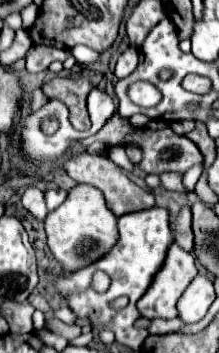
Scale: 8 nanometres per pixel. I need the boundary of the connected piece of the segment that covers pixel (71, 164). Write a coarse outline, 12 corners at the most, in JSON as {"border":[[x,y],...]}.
{"border":[[72,154],[64,170],[98,188],[114,216],[154,206],[110,158]]}

